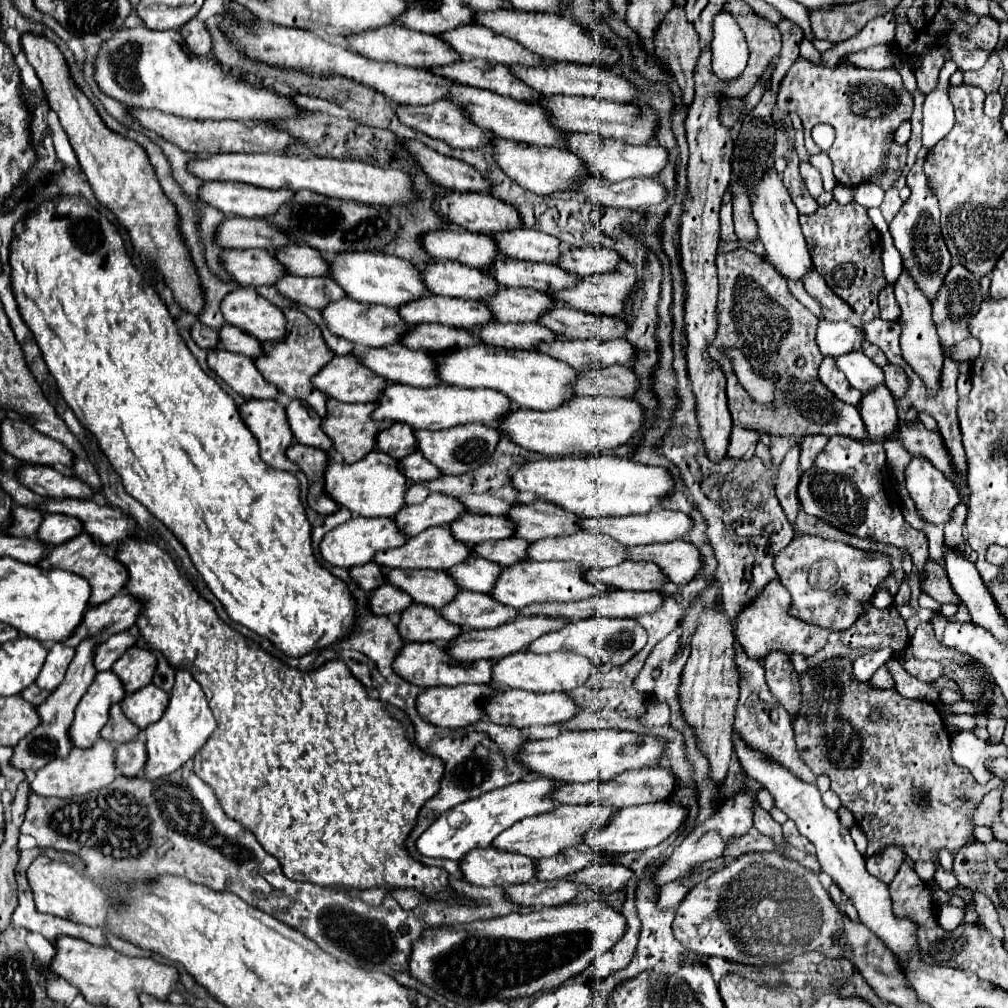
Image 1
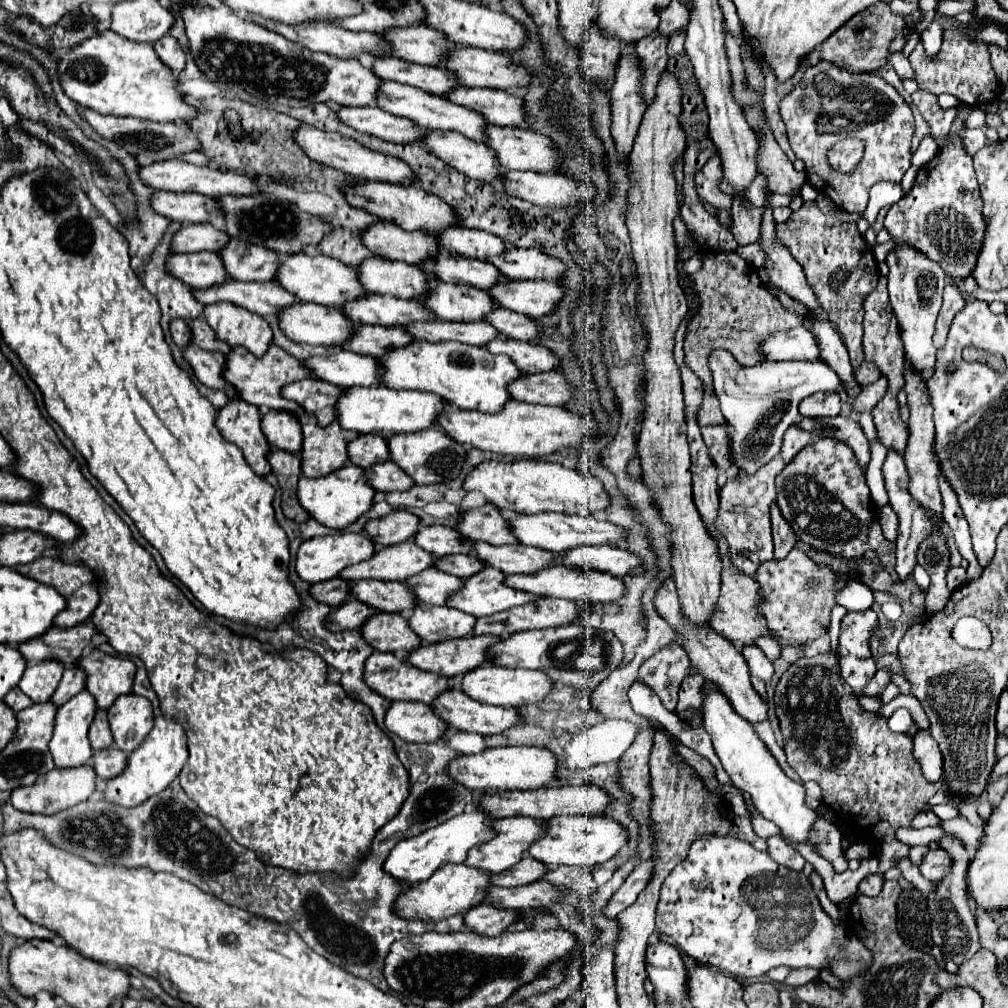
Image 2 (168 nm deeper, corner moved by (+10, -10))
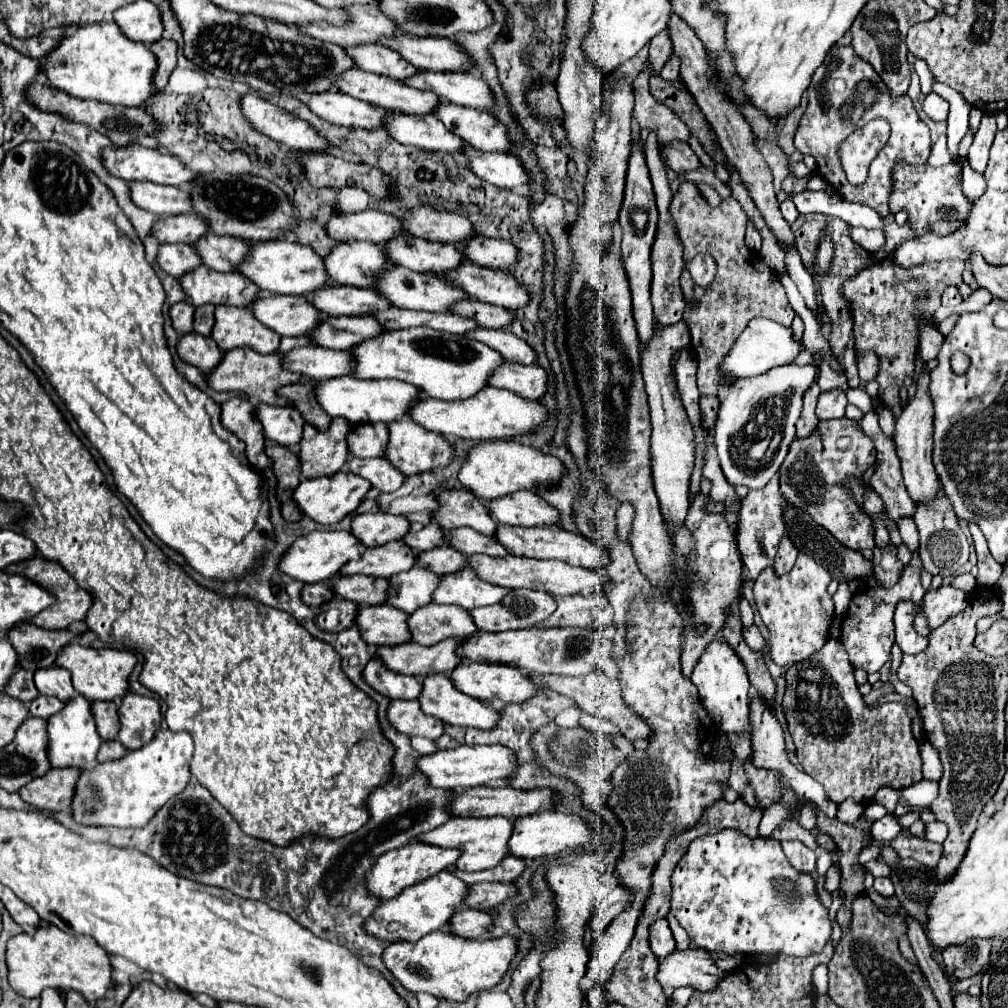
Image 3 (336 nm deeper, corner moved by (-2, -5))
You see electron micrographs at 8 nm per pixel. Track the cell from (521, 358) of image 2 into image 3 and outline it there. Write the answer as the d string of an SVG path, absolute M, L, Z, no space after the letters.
M481 327L481 329L475 329L473 333L467 333L467 335L489 345L491 349L499 351L505 357L505 361L513 361L513 363L519 363L519 365L537 363L535 349L527 341L521 341L511 331L499 331L499 329L493 331L493 329Z

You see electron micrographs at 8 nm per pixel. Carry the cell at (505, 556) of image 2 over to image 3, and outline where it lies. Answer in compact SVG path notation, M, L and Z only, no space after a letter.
M455 529L455 531L447 531L447 535L451 541L451 547L455 547L465 555L475 555L475 553L485 553L489 557L511 555L495 537L487 537L473 529Z

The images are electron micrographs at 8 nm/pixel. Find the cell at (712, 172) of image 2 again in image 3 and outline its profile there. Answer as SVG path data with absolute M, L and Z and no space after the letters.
M685 141L671 143L665 149L665 157L667 157L669 167L675 169L675 171L695 171L695 169L701 167L699 157L693 153L689 143L687 143L687 149L685 149Z

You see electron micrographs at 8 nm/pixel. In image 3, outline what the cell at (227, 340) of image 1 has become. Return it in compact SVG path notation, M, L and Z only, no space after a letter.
M213 305L197 307L195 309L195 323L193 323L195 333L209 337L213 331L213 325L215 325L215 307Z

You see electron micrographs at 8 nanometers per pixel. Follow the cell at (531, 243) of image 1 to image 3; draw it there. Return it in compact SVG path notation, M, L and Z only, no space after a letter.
M415 207L413 217L405 217L403 225L405 233L413 237L451 245L465 245L465 241L477 235L473 223L467 217L431 207Z

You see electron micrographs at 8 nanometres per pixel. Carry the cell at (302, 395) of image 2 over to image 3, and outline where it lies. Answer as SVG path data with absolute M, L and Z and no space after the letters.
M307 381L307 383L293 383L293 385L285 385L281 389L277 389L277 393L281 397L287 397L295 403L295 407L301 411L301 415L305 415L305 421L315 425L317 429L329 429L331 425L331 417L323 411L323 407L319 405L317 397L315 397L315 381Z

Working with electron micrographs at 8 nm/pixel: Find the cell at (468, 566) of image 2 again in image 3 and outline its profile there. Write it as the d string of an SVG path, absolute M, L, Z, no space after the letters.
M441 547L441 549L431 549L421 553L421 557L417 559L417 565L433 571L433 573L441 573L441 575L449 575L455 573L463 567L467 567L467 555L451 549L451 547Z

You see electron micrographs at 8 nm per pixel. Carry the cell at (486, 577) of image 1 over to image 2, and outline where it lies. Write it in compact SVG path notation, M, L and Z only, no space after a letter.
M435 568L423 570L421 574L417 574L415 578L409 578L409 582L405 582L405 586L409 586L409 590L413 590L417 604L429 604L429 606L445 604L445 598L451 592L459 590L461 584L463 584L461 578L455 578L455 576L435 570Z

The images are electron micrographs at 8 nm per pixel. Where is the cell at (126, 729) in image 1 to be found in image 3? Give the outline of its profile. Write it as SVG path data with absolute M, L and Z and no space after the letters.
M95 701L93 715L97 723L97 733L103 741L111 741L117 737L119 731L119 709L113 701Z

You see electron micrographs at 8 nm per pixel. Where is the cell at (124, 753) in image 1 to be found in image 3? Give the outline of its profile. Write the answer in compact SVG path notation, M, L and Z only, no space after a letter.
M103 741L99 753L97 753L97 761L105 763L105 761L115 761L125 757L127 749L121 745L121 741Z

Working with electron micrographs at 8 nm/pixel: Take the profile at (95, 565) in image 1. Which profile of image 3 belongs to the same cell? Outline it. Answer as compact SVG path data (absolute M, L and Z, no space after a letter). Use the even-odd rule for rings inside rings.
M35 555L23 563L15 563L13 567L9 567L7 571L13 571L13 573L21 573L25 577L29 577L31 581L37 581L37 585L41 585L43 589L49 589L49 593L53 593L57 597L57 605L53 605L53 609L45 609L45 613L39 613L37 617L33 617L33 625L39 625L39 623L47 623L45 629L67 629L69 625L81 621L87 611L91 609L93 605L93 597L89 591L81 589L77 585L77 581L57 563L57 561L49 561L41 555ZM49 623L63 623L63 625L49 625Z

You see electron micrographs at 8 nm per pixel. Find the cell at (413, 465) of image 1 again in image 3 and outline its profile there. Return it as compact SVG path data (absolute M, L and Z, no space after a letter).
M351 457L347 461L347 467L349 471L369 479L373 487L379 487L385 493L399 489L405 481L405 475L399 469L395 469L389 461L385 461L385 457L377 457L377 459Z

